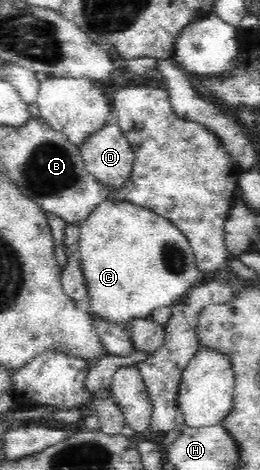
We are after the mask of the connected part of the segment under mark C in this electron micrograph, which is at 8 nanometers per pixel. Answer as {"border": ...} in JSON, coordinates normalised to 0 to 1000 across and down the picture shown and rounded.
{"border":[[[488,426],[396,428],[308,481],[308,509],[285,530],[323,581],[335,613],[331,647],[354,679],[427,691],[496,694],[519,679],[573,677],[619,651],[665,651],[777,591],[781,579],[723,511],[631,462],[527,440]]]}

